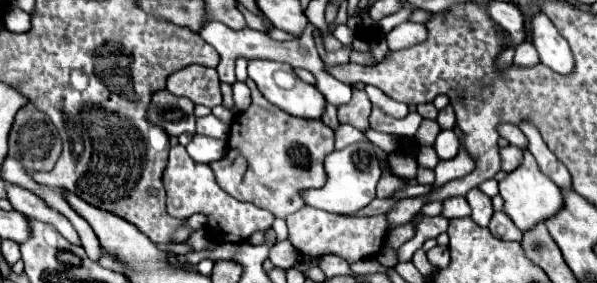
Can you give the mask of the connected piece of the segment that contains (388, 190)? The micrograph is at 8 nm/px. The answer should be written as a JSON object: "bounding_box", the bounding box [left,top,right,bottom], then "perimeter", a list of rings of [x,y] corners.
{"bounding_box":[377,172,405,198],"perimeter":[[[383,172],[381,182],[377,184],[377,198],[389,198],[401,186],[405,186],[405,184],[397,176],[393,176],[389,172]]]}

